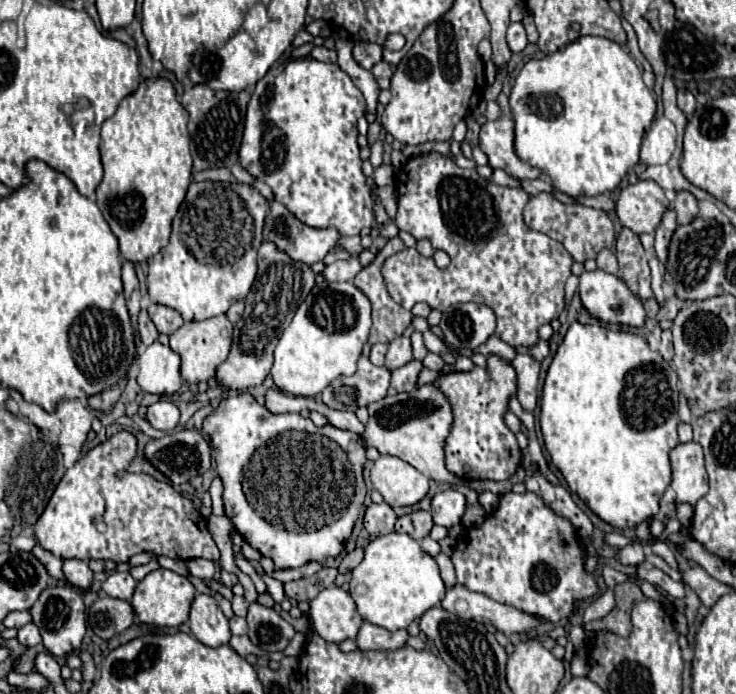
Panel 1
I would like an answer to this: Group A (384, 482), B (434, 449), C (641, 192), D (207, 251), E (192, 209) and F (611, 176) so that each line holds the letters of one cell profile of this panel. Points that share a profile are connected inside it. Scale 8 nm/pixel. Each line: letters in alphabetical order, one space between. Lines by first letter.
A
B
C
D E
F

